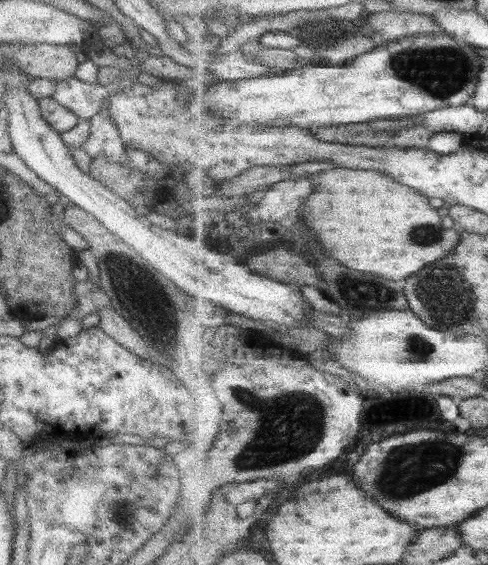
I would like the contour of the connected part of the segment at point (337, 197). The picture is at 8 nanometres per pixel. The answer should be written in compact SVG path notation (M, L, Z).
M336 167L318 171L309 175L309 179L313 182L313 193L305 200L300 210L301 216L305 218L305 224L318 234L318 242L326 250L326 254L330 258L336 258L346 268L358 272L372 272L390 280L405 280L426 264L452 254L453 248L460 240L456 227L446 229L442 226L442 217L424 194L396 182L389 174Z

